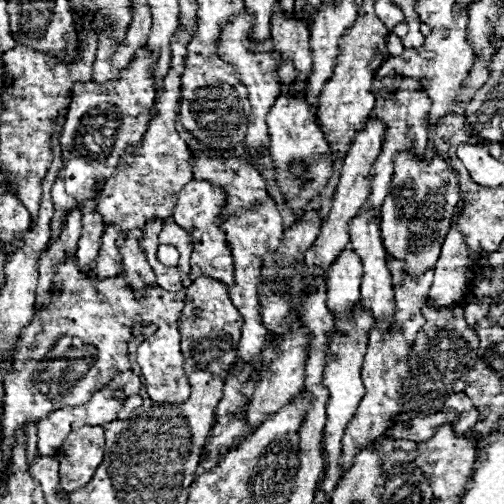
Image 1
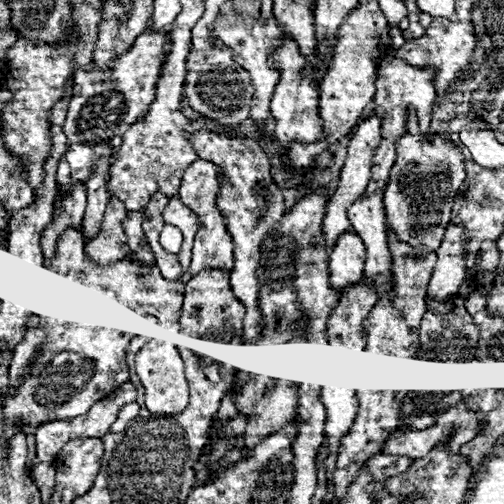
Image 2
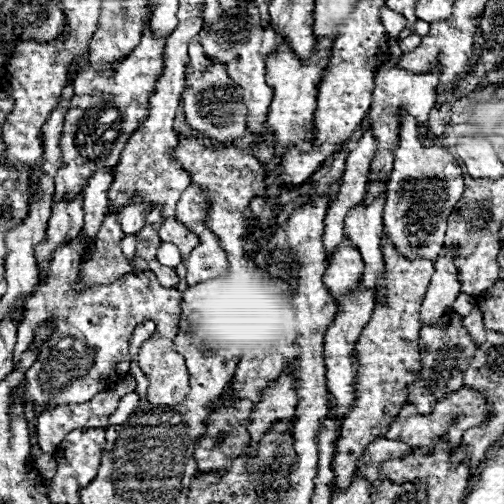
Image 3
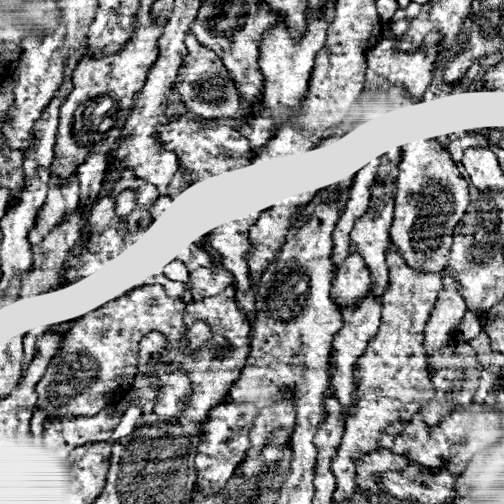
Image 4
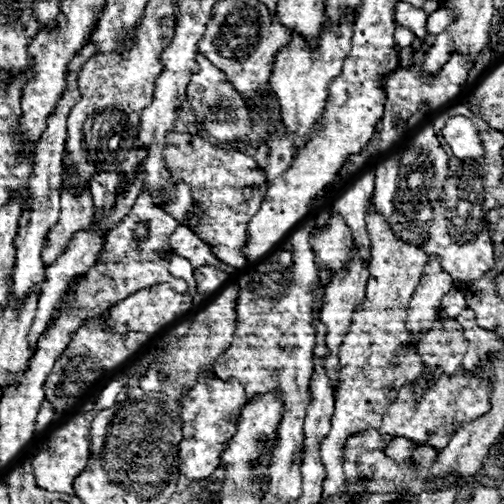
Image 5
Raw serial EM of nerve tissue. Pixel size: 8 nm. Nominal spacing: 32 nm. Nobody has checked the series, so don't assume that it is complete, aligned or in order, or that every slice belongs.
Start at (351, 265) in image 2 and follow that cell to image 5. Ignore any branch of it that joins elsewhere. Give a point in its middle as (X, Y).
(332, 247)

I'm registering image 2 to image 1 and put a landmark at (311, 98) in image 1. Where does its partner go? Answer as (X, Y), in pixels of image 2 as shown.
(314, 86)

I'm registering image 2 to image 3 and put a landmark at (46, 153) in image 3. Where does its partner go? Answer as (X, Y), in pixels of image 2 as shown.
(49, 139)

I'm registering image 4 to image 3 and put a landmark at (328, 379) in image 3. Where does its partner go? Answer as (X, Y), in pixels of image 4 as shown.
(332, 388)

